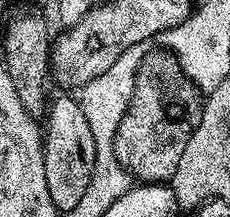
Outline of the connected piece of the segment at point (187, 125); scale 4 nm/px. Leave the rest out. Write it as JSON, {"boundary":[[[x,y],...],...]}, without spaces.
{"boundary":[[[153,52],[145,55],[135,72],[135,88],[127,106],[127,115],[115,134],[115,156],[128,176],[145,183],[166,184],[177,173],[181,153],[199,120],[201,99],[197,88],[183,74],[178,58]]]}

